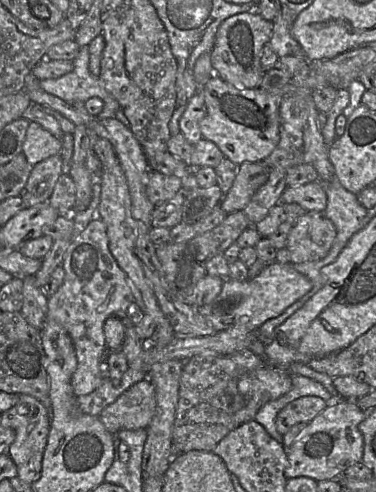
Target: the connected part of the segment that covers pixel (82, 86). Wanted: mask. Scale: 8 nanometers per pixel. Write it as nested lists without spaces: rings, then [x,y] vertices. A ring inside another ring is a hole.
[[[88,46],[80,47],[79,54],[72,63],[73,70],[70,73],[56,79],[41,80],[40,87],[69,104],[75,101],[85,103],[90,98],[98,97],[104,106],[97,117],[115,118],[121,106],[106,90],[103,81],[90,73]]]

